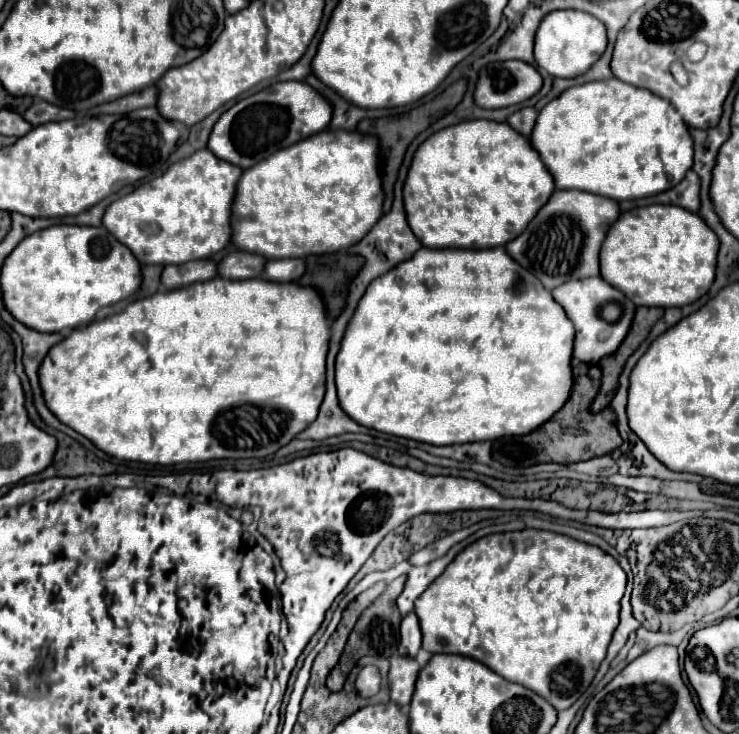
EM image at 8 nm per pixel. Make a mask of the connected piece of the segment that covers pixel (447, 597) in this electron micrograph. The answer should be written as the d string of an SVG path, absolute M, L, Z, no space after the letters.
M523 529L523 531L511 531L511 533L495 533L487 535L469 547L465 547L453 563L427 587L427 591L415 601L415 615L419 617L421 623L421 633L423 633L423 649L429 653L455 653L455 655L465 655L471 657L487 667L491 667L497 675L501 675L507 681L515 681L531 691L537 691L541 697L545 697L557 711L569 709L591 685L601 661L605 659L609 641L613 637L613 631L619 625L619 609L621 609L621 597L625 593L625 583L627 575L619 567L619 563L601 551L599 547L575 541L571 537L551 533L551 531L539 531L539 529Z

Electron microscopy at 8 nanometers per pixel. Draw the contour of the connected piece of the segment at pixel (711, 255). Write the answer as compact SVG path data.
M647 205L621 213L621 219L609 229L601 247L601 277L623 291L635 305L647 307L683 307L703 297L715 281L715 259L719 239L697 213L677 205Z

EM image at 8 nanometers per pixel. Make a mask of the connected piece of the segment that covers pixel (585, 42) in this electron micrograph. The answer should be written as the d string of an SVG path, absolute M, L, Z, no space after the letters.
M567 9L549 13L535 35L535 61L553 77L583 75L607 49L607 33L603 23L589 13Z

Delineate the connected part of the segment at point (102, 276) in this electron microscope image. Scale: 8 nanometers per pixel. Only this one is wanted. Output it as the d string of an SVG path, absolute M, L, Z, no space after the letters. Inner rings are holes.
M53 225L23 239L1 273L5 307L35 331L87 325L101 307L131 297L141 287L141 263L105 227Z

